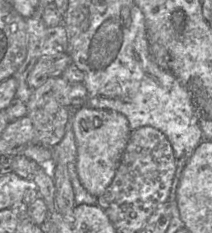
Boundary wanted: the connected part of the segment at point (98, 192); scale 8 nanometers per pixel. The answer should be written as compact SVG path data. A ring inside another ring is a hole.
M77 108L72 129L77 148L77 173L82 186L93 196L101 196L113 181L122 155L128 144L131 129L128 119L112 110Z

